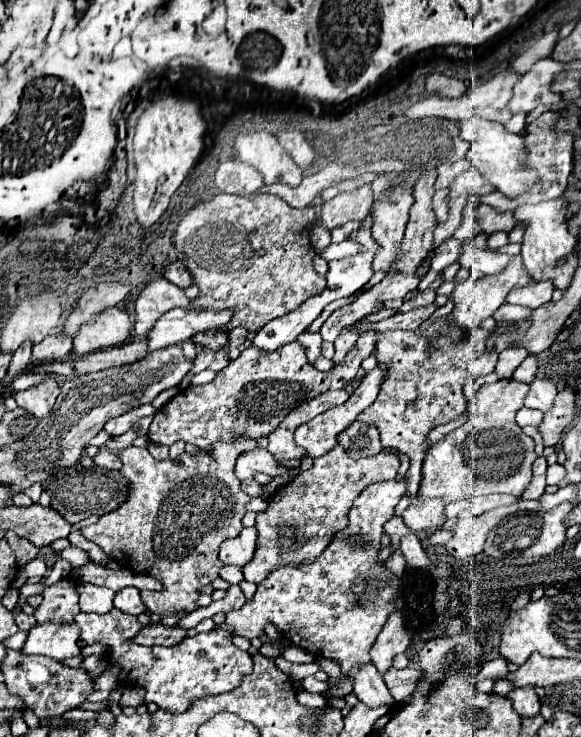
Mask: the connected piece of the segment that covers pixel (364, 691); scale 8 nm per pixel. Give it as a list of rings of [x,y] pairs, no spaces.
[[[372,663],[364,669],[354,667],[350,671],[350,677],[354,679],[354,695],[358,701],[366,703],[366,707],[384,707],[394,705],[394,697],[390,695],[384,679],[378,675],[378,671],[372,667]]]

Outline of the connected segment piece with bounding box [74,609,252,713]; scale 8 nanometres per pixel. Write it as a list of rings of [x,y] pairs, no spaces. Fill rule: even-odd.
[[[112,609],[104,615],[78,613],[74,623],[80,627],[82,631],[80,639],[86,645],[104,643],[110,647],[110,661],[122,667],[120,681],[124,685],[128,681],[134,687],[144,687],[146,701],[156,703],[158,707],[170,713],[184,713],[190,701],[194,699],[226,693],[238,687],[244,675],[252,673],[250,653],[238,649],[232,643],[232,633],[226,629],[212,629],[212,631],[198,633],[194,637],[184,637],[178,645],[172,647],[160,645],[148,647],[130,641],[142,629],[142,625],[134,615],[128,615],[118,609]]]

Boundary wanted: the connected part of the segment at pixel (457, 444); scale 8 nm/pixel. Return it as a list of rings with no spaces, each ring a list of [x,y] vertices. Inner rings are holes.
[[[500,379],[478,389],[478,411],[462,427],[434,443],[422,467],[420,497],[446,497],[456,501],[470,495],[508,493],[522,495],[532,481],[535,445],[514,421],[518,407],[524,405],[528,385],[516,379]]]

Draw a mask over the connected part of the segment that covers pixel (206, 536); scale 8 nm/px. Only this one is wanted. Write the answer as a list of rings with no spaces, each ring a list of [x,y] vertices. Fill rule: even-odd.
[[[216,443],[212,453],[202,451],[198,457],[188,457],[182,453],[178,459],[166,461],[156,461],[146,447],[132,445],[118,453],[118,459],[122,461],[120,475],[128,481],[130,487],[128,497],[118,509],[102,515],[94,525],[84,527],[82,535],[88,541],[100,545],[110,559],[118,561],[130,571],[148,573],[162,583],[162,591],[140,591],[144,605],[152,613],[160,617],[192,613],[198,609],[200,589],[220,577],[222,563],[218,563],[218,547],[226,537],[230,539],[242,531],[242,517],[246,515],[246,505],[250,501],[250,497],[240,487],[240,479],[234,475],[234,463],[238,455],[250,447],[256,447],[256,443]]]

